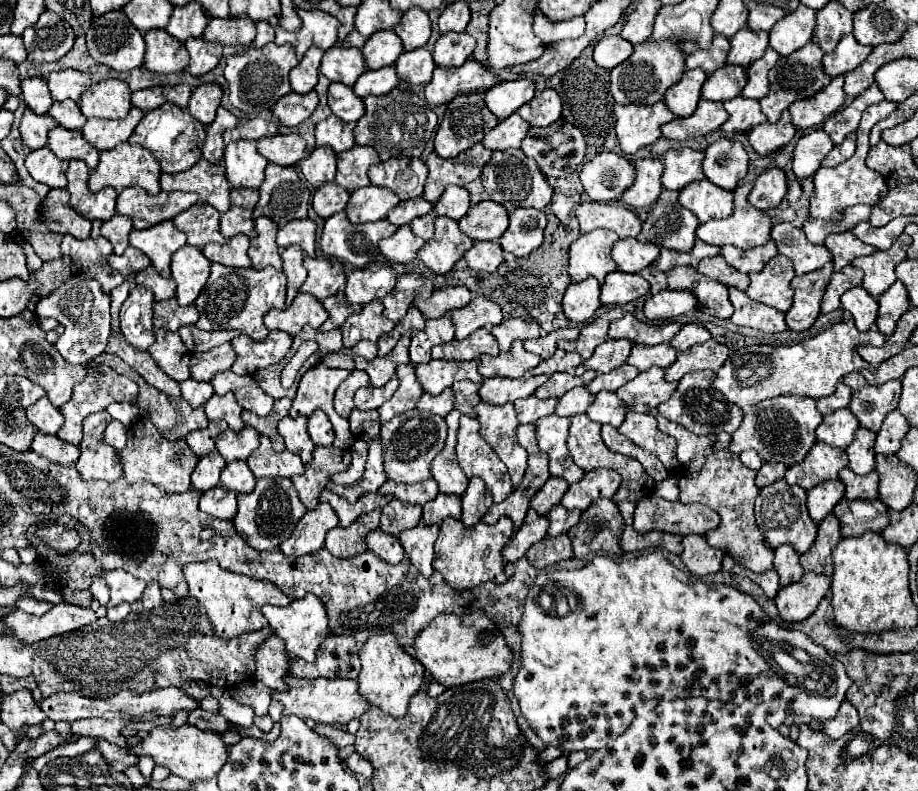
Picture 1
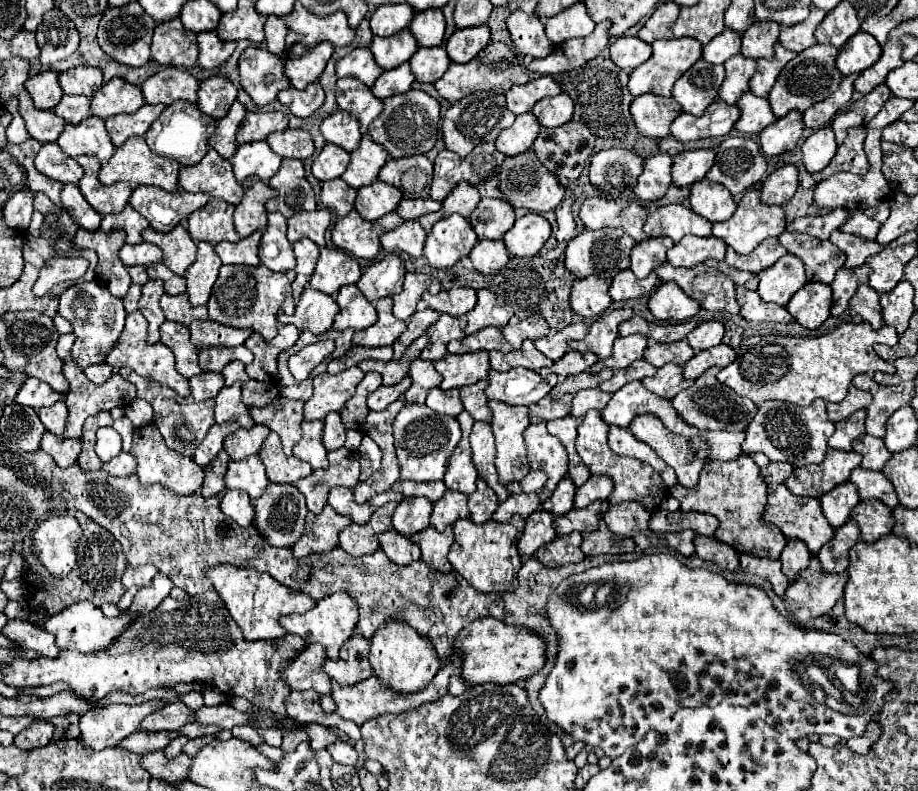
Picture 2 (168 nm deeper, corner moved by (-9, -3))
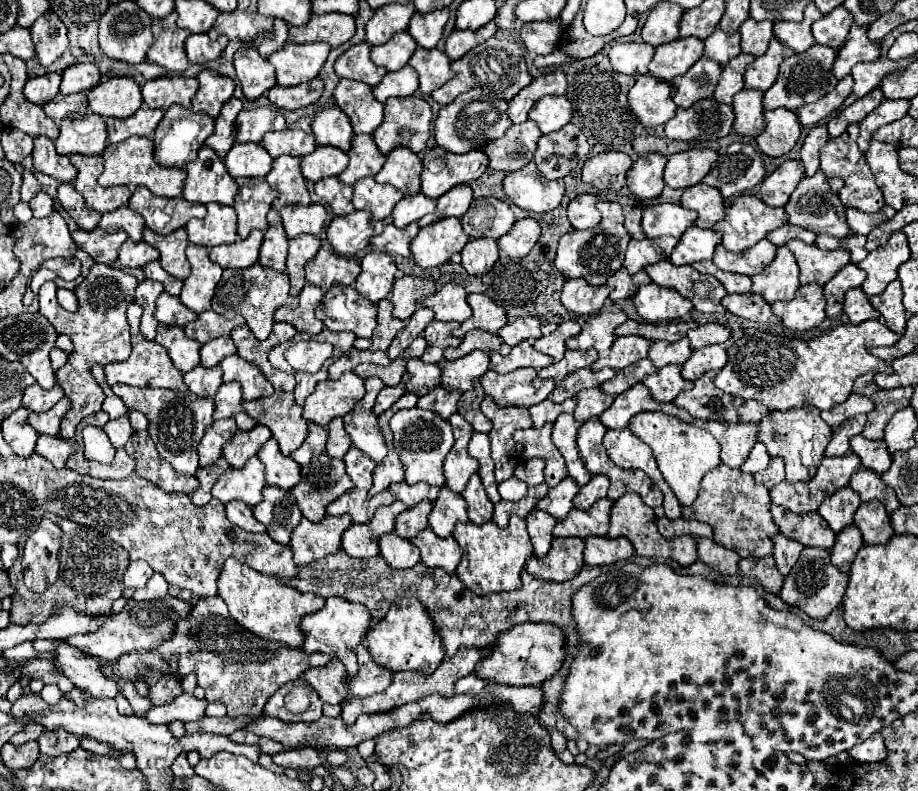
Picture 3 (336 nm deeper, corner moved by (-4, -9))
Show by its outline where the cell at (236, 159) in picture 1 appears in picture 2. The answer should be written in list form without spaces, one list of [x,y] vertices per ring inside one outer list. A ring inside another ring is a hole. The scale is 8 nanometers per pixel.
[[[265,140],[237,146],[237,152],[231,158],[235,178],[243,182],[249,176],[257,176],[263,182],[273,178],[281,166],[281,158],[269,148]]]

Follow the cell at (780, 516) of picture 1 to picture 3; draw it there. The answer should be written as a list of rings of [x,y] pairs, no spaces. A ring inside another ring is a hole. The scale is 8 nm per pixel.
[[[772,506],[772,516],[782,534],[802,542],[804,546],[818,546],[830,550],[834,546],[836,534],[816,512],[812,514],[792,514],[782,506]]]

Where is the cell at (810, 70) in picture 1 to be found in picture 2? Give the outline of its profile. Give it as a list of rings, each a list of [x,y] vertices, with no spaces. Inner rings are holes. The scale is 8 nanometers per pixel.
[[[815,44],[803,52],[799,52],[779,74],[775,86],[769,92],[769,104],[771,110],[777,118],[787,116],[791,110],[805,112],[809,106],[825,100],[829,94],[833,94],[841,82],[841,74],[835,68],[835,58],[837,58],[837,48],[835,46],[823,46]]]

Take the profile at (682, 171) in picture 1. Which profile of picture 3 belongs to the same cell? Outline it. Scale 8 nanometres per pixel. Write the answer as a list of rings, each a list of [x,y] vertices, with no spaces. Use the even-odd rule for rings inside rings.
[[[692,148],[680,154],[668,156],[666,170],[664,170],[664,182],[670,188],[690,188],[702,182],[702,178],[708,174],[712,162],[716,162],[718,154],[710,148]]]

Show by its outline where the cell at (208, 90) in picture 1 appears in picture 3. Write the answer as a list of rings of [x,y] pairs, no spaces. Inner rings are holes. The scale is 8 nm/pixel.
[[[204,68],[198,76],[200,88],[192,98],[192,110],[194,112],[204,112],[210,118],[216,118],[224,102],[232,96],[234,92],[234,80],[228,76],[222,76],[214,70]]]

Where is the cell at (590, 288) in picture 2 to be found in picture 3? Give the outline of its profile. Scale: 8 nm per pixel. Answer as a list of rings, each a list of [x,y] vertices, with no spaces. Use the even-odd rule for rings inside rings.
[[[584,278],[566,280],[562,288],[562,304],[576,316],[592,316],[600,312],[608,298],[608,286],[590,286]]]

